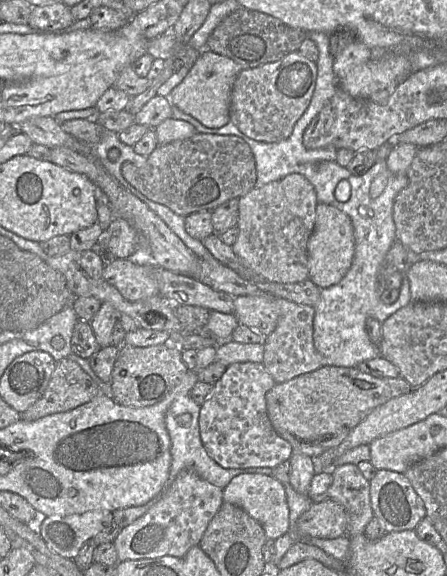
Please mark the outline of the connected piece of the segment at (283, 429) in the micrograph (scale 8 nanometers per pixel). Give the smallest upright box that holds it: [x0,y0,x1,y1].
[266,366,413,458]

